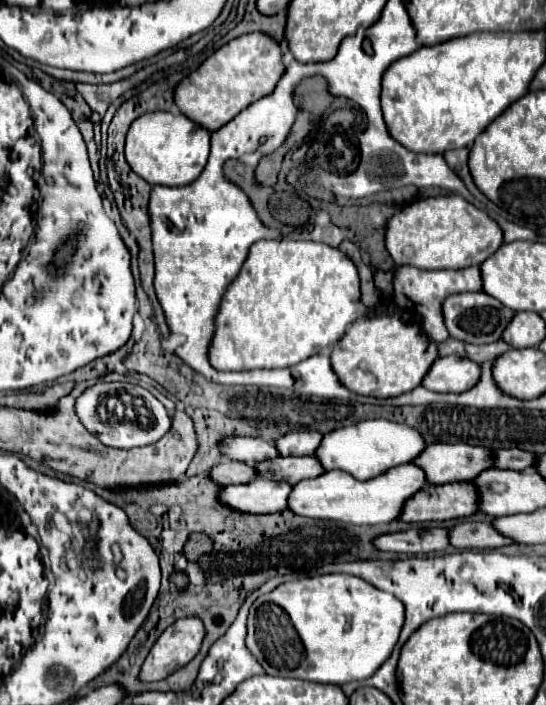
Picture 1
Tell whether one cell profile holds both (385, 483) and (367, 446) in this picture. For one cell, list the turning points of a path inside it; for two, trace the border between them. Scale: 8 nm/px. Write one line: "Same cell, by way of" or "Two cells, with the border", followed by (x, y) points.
Two cells, with the border (335, 470), (345, 470), (348, 474), (353, 474), (354, 478), (366, 481), (377, 478), (380, 474), (389, 473), (391, 469), (398, 466), (414, 463)

